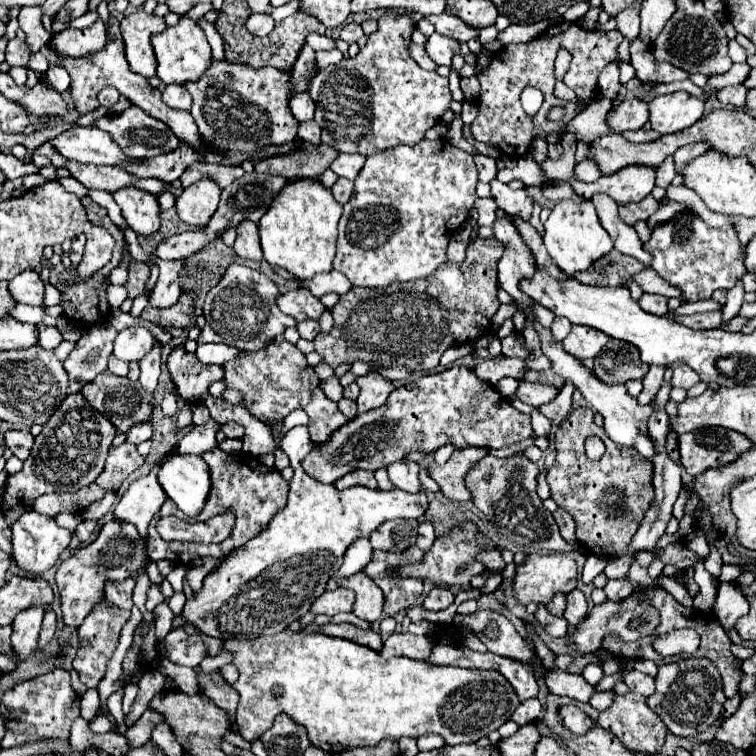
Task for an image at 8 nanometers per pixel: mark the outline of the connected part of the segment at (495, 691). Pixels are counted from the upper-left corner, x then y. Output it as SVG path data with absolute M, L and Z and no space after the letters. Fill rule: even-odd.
M284 630L254 640L226 640L222 650L232 654L232 664L240 672L234 682L234 690L240 696L236 722L240 736L248 742L260 738L274 724L274 718L284 712L306 728L308 738L316 748L322 748L328 754L354 746L376 746L382 738L400 740L402 736L418 738L424 734L438 734L444 738L446 746L456 746L462 742L476 742L498 730L510 720L520 704L510 682L496 670L430 666L424 660L410 658L386 660L366 646L324 634L302 636L302 632Z

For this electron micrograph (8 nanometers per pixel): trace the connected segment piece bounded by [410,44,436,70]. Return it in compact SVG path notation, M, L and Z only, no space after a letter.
M410 44L410 56L412 56L412 60L414 60L420 68L424 68L424 70L434 70L434 68L436 68L436 64L428 58L428 54L426 54L424 46Z

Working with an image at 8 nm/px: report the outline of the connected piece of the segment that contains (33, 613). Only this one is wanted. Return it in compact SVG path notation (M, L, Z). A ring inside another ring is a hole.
M38 606L18 612L18 618L12 624L14 628L12 646L20 660L26 660L30 654L36 652L42 616L44 616L44 608L38 608Z

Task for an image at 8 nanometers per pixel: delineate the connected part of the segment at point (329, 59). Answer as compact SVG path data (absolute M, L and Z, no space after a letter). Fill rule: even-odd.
M318 50L316 52L316 64L320 66L320 68L324 68L324 66L330 66L330 64L336 64L336 62L342 62L342 52L340 50L328 50L328 52L322 52L322 50Z

